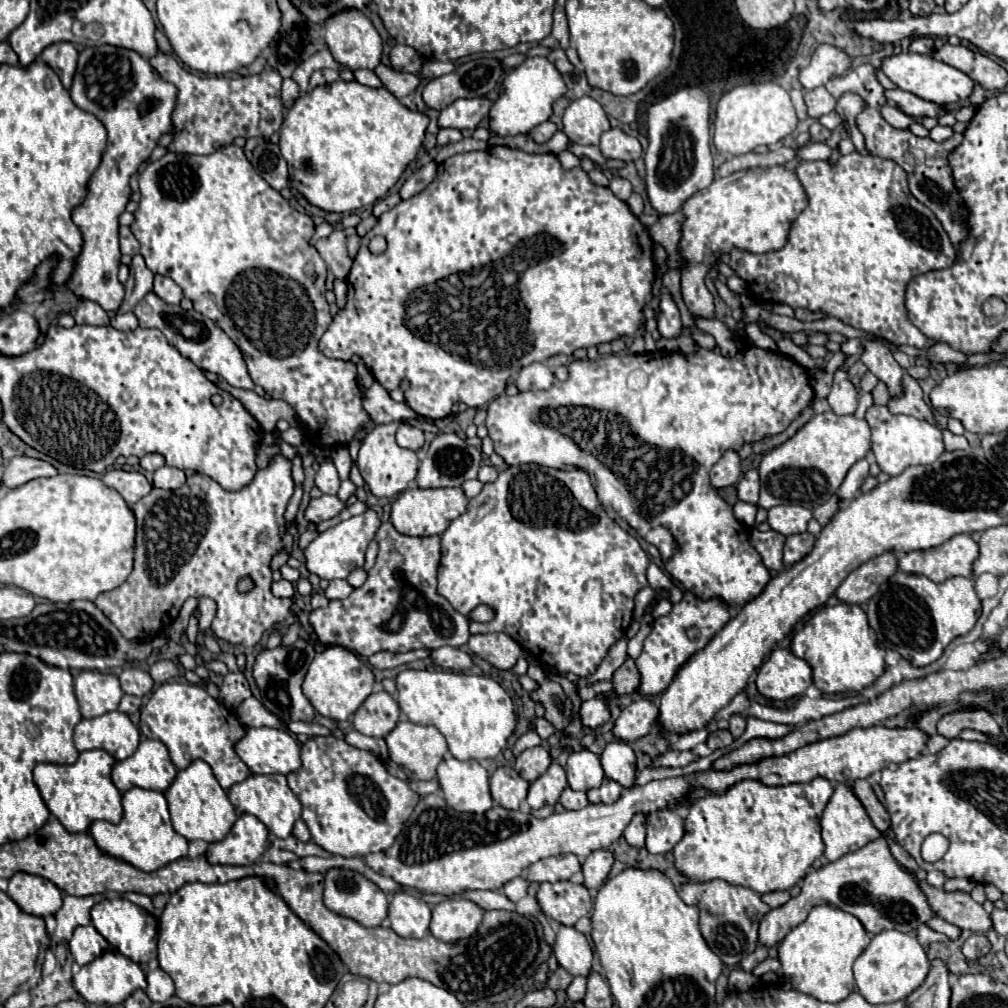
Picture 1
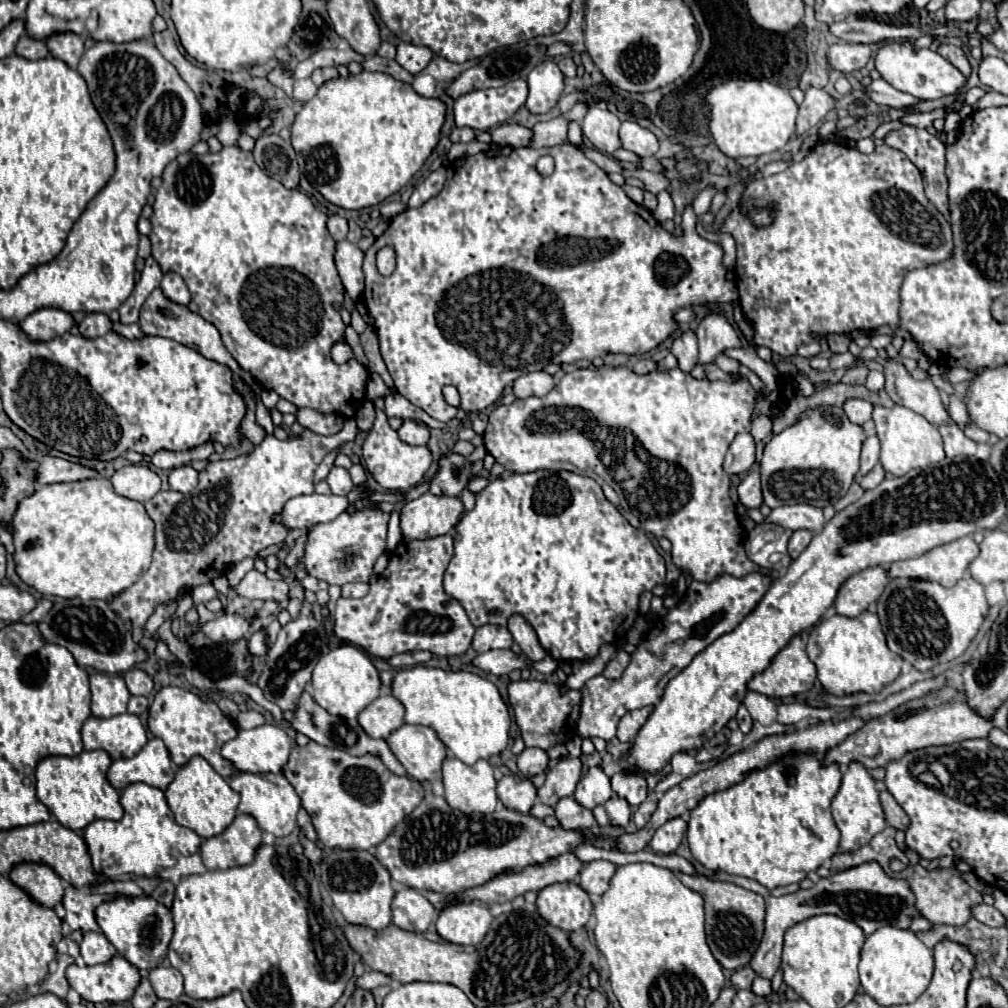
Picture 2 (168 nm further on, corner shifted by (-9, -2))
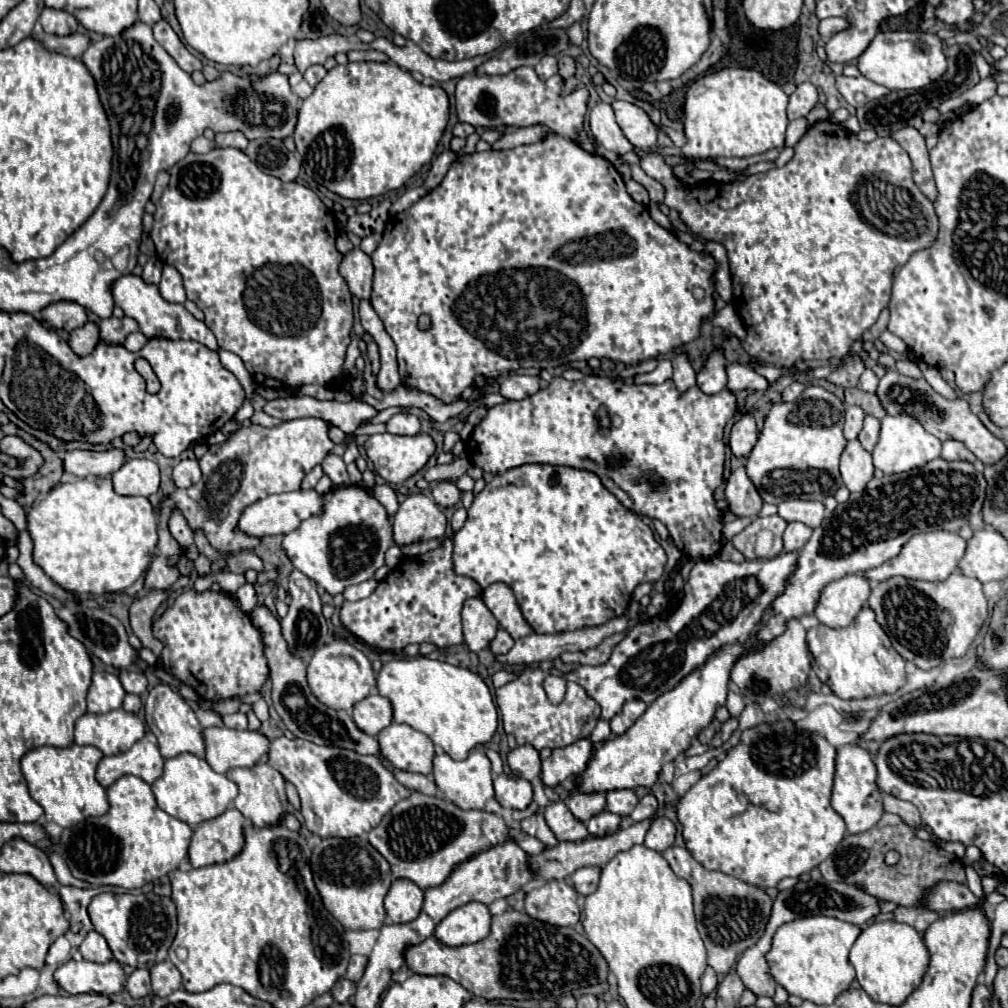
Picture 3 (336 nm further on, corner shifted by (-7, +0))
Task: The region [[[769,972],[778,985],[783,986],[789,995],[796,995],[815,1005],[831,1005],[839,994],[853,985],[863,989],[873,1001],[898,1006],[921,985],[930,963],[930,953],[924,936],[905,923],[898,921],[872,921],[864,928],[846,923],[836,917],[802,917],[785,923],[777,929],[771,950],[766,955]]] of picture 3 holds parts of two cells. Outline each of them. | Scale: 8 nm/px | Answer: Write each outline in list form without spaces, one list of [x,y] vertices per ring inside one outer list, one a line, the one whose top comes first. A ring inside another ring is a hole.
[[[802,917],[777,929],[771,950],[766,955],[769,972],[789,995],[796,995],[815,1005],[831,1005],[839,994],[855,985],[856,971],[849,962],[849,952],[862,928],[836,917]]]
[[[872,921],[862,928],[849,952],[849,962],[856,971],[855,983],[873,1001],[898,1006],[921,985],[930,963],[924,936],[905,923]]]

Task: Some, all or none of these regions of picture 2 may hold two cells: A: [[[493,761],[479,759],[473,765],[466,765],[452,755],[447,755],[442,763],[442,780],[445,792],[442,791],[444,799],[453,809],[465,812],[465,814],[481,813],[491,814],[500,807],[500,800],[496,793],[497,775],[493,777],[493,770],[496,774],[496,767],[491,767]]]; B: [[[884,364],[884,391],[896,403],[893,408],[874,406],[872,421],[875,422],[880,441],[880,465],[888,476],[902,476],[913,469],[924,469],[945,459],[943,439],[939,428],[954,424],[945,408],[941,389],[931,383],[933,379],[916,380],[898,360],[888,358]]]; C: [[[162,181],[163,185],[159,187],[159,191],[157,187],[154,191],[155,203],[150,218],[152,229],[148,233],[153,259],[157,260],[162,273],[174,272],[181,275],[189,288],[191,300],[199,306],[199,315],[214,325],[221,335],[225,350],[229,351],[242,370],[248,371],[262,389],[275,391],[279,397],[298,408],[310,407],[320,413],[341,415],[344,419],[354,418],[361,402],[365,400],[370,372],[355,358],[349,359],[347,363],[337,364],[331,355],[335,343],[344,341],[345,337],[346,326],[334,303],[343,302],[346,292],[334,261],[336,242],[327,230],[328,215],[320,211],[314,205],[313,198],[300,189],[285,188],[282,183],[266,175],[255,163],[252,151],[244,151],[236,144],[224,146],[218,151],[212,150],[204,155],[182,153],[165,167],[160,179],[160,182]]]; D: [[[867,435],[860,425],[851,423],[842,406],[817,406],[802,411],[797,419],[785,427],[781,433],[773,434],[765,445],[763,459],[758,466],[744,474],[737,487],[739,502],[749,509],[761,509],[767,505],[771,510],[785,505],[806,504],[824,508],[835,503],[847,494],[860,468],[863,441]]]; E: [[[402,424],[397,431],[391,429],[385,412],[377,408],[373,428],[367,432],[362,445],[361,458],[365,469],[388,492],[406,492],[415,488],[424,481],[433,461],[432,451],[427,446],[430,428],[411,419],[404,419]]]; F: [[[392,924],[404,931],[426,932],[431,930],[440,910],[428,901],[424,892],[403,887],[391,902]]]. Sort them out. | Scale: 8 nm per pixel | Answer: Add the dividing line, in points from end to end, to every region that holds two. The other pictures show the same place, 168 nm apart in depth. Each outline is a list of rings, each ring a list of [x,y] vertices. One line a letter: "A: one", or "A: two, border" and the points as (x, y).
A: one
B: two, border (896, 405), (906, 406), (914, 410), (937, 428)
C: one
D: two, border (756, 466), (760, 485), (764, 504)
E: two, border (396, 431), (396, 434), (405, 442), (426, 445)
F: one

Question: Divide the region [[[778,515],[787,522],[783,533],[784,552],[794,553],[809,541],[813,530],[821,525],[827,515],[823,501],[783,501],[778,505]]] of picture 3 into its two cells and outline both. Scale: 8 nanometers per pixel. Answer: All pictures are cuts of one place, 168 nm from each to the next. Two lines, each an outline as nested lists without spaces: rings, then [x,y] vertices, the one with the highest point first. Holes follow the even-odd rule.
[[[799,499],[783,501],[778,505],[778,515],[788,523],[804,523],[815,530],[827,515],[823,501],[802,501]]]
[[[788,523],[782,538],[784,552],[799,552],[807,541],[809,541],[811,534],[813,534],[813,530],[807,525],[804,525],[804,523]]]

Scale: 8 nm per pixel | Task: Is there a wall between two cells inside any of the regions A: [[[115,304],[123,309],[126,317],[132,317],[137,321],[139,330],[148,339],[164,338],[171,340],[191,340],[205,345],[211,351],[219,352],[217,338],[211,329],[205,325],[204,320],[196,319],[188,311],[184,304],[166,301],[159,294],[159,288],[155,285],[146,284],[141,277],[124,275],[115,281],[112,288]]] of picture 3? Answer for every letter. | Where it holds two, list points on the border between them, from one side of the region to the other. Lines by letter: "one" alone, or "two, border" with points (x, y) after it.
A: one

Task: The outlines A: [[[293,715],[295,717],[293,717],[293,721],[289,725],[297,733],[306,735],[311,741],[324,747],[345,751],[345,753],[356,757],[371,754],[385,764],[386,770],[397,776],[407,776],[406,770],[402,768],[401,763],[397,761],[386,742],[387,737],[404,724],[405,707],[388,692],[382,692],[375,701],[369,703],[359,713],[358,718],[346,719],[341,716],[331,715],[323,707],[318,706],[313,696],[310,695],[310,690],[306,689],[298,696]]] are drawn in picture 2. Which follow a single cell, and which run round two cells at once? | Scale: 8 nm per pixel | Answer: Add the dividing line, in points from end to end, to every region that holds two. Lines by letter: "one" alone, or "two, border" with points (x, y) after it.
A: two, border (358, 718), (358, 724), (370, 736), (386, 739)

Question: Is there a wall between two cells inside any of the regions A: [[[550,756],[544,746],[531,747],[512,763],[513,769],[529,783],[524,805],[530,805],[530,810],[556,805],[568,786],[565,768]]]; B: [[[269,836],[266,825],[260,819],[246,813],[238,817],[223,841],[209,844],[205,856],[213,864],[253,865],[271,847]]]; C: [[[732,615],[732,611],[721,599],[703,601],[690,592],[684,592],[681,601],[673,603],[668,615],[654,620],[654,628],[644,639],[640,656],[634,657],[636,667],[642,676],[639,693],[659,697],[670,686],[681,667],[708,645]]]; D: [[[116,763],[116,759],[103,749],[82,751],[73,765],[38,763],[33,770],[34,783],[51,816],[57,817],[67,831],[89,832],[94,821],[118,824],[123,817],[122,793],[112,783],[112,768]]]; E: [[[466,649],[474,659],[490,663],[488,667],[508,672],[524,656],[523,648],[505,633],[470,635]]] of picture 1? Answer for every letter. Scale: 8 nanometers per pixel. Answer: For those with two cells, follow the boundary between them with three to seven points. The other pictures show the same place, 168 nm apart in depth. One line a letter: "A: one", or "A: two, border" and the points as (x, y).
A: two, border (553, 761), (542, 774), (529, 784)
B: one
C: one
D: one
E: one

